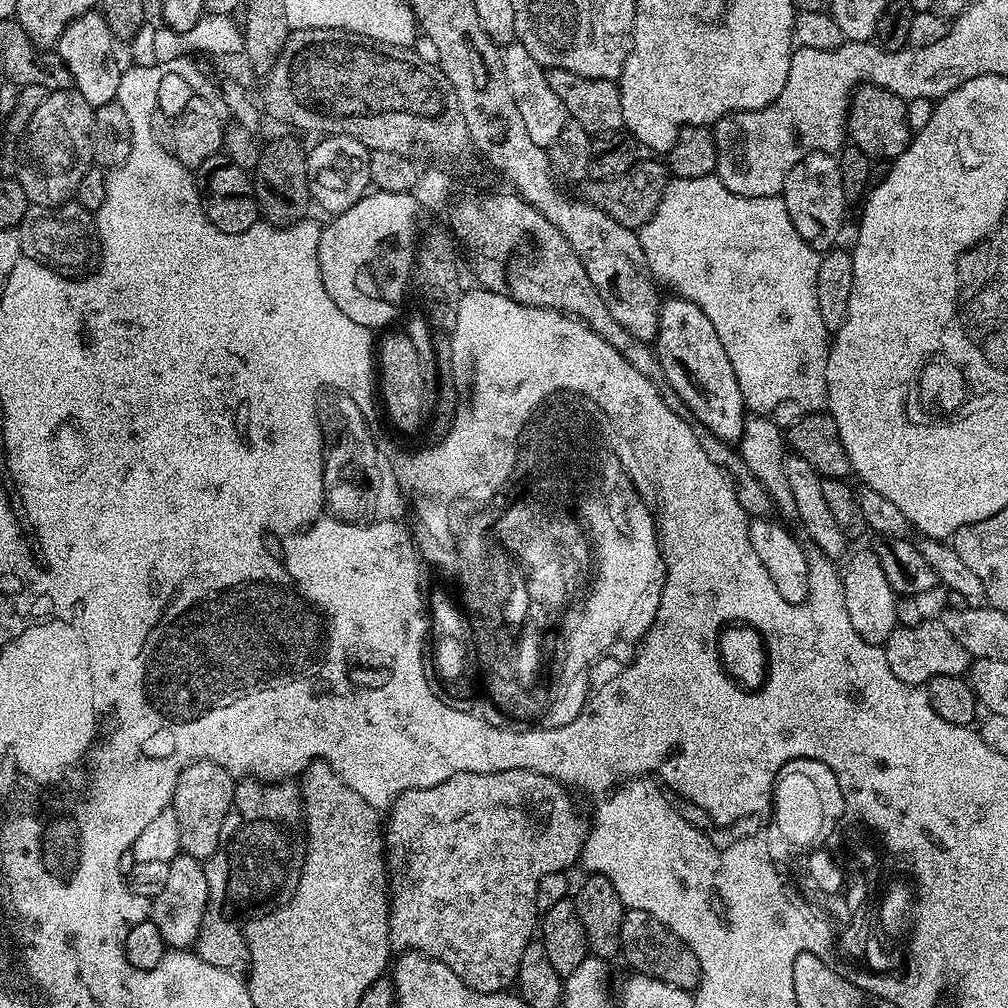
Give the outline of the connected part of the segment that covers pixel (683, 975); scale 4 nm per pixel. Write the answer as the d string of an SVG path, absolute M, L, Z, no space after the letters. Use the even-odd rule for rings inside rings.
M627 909L622 918L622 938L620 950L623 959L628 959L629 969L641 976L658 978L658 982L666 982L670 986L678 986L689 990L700 983L700 963L694 950L683 944L670 929L658 918L646 914L646 910Z

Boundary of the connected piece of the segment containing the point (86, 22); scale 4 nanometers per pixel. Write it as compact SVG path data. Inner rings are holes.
M93 10L74 18L70 26L60 35L60 40L54 46L59 52L62 62L72 75L72 88L92 109L111 104L118 94L118 82L122 73L122 65L116 61L117 41L112 39L110 26L106 26L106 18L99 11Z

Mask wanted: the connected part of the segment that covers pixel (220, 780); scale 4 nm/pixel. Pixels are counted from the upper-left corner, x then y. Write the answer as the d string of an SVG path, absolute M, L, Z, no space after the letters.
M193 760L176 783L170 807L178 818L178 838L183 855L207 862L218 850L222 822L226 822L230 806L236 797L237 781L222 766L212 760Z

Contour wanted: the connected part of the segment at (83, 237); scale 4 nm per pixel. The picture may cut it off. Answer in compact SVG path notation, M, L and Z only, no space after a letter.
M75 202L59 204L56 208L29 207L26 218L18 225L18 235L20 249L34 258L34 262L69 278L83 277L93 267L92 259L102 252L95 215Z

